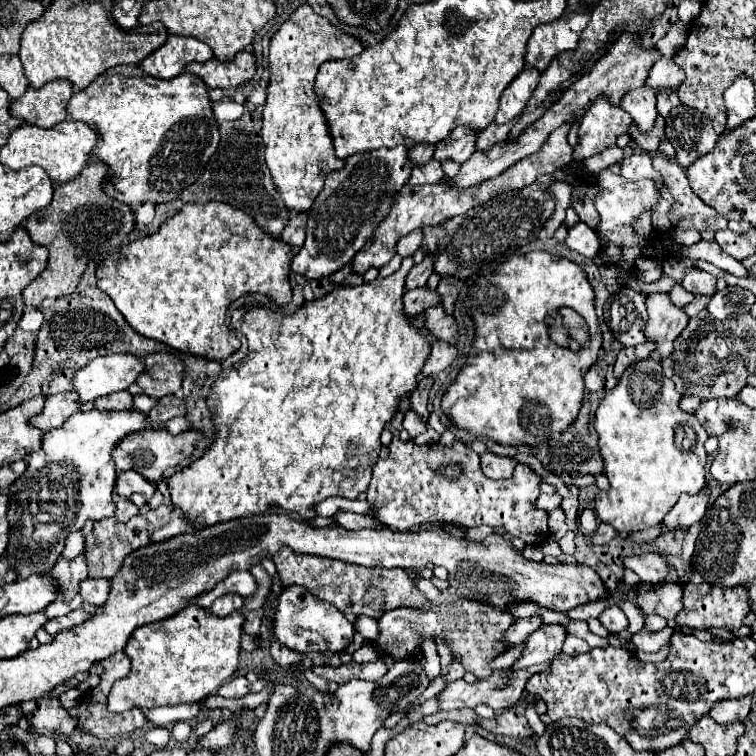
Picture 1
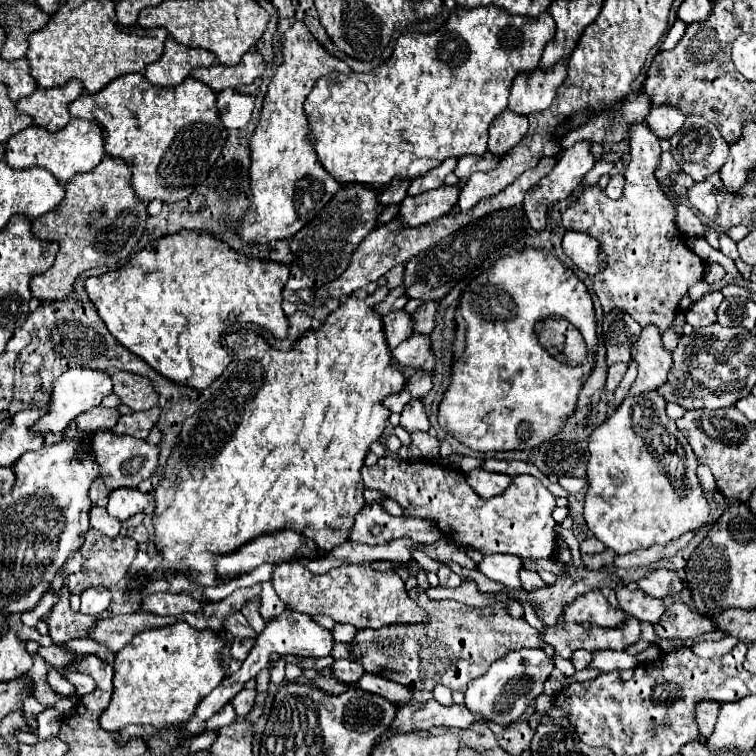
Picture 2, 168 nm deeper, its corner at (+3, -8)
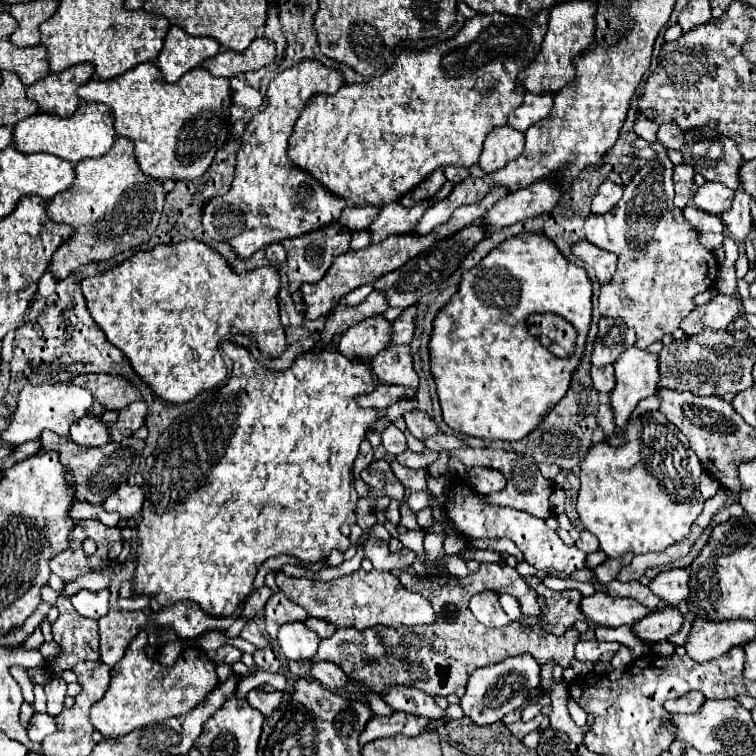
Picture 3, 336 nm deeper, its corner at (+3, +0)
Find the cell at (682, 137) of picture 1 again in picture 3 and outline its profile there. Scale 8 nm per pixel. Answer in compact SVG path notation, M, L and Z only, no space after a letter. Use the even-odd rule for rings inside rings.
M693 129L685 135L685 141L687 145L683 145L681 153L695 173L701 173L707 181L723 183L733 191L739 187L743 157L731 139L713 129Z

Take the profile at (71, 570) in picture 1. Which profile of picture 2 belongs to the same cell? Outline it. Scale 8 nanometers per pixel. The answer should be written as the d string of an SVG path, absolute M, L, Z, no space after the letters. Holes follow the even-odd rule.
M63 585L63 589L59 591L57 603L53 605L51 613L47 615L47 621L49 621L49 635L51 635L53 643L63 643L69 639L83 637L85 631L93 627L95 617L73 611L69 607L69 589L67 589L67 585Z

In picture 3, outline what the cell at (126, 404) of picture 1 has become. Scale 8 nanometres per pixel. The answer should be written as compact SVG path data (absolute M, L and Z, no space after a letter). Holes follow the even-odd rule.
M83 417L71 425L69 439L83 447L101 447L107 439L107 425L103 425L97 417Z

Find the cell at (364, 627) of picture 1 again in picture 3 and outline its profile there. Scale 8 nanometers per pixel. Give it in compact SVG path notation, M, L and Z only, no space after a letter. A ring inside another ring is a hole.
M307 617L303 623L305 623L307 627L311 627L311 631L315 631L319 639L331 637L331 635L335 633L335 625L331 625L331 623L325 623L325 621L319 621L319 619L311 619L311 617Z

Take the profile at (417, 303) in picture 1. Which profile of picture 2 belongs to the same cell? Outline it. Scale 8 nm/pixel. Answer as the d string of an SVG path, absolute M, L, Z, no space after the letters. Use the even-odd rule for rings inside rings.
M399 309L399 311L387 313L383 317L383 325L385 325L385 337L391 345L391 349L395 349L401 341L411 337L411 333L413 333L413 315L407 313L405 309Z

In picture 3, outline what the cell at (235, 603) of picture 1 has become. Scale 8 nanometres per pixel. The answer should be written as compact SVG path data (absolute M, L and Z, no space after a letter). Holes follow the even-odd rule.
M249 621L249 623L243 627L241 637L243 637L245 641L253 643L257 649L263 649L263 647L269 645L269 637L263 635L263 633L257 629L257 623L255 623L255 621Z

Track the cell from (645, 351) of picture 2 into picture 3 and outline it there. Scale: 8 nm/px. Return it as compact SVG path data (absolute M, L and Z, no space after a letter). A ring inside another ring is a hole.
M631 347L613 363L613 367L617 385L609 395L609 405L615 415L615 427L623 429L635 405L657 391L657 355Z

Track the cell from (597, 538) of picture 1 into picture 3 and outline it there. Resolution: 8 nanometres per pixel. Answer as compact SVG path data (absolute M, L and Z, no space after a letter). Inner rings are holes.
M583 531L579 535L579 539L575 541L575 547L579 547L583 553L593 553L593 551L599 549L599 543L597 543L597 539L589 531Z

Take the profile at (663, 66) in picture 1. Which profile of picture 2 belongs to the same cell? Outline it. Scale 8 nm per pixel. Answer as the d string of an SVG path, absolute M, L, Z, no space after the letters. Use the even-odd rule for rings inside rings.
M667 103L651 105L651 111L647 115L647 125L651 125L653 133L659 139L669 139L675 131L679 131L683 121L685 121L685 115L677 107Z

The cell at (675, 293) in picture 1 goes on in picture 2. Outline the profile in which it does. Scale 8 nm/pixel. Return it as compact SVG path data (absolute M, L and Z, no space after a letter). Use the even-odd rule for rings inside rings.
M631 123L629 125L629 149L631 149L631 163L627 165L625 177L627 185L623 189L623 197L617 200L609 199L599 187L589 187L583 191L583 195L575 201L575 205L567 207L563 221L567 231L583 231L589 233L599 241L599 257L605 263L605 269L601 269L593 277L595 293L603 305L603 311L611 309L623 309L631 313L631 317L643 327L649 323L659 325L659 331L663 333L675 319L679 299L687 295L687 289L701 281L705 277L705 261L695 255L691 249L687 249L685 241L673 241L679 235L679 229L675 227L675 207L669 199L663 197L659 183L653 175L655 167L659 165L659 137L651 131L647 123Z

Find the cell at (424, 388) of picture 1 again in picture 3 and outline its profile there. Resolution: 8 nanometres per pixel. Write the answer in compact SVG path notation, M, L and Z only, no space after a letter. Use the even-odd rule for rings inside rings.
M411 411L407 413L407 417L403 417L405 423L407 423L407 429L411 431L413 437L417 437L419 441L425 441L427 437L431 435L437 435L439 433L439 427L431 421L431 417L423 411Z

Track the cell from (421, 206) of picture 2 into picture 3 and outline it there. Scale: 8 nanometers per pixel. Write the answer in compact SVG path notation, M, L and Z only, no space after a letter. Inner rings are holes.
M399 201L395 205L385 205L377 219L369 225L371 243L381 243L389 235L405 235L409 233L417 221L423 217L425 209L431 207L431 201L423 201L423 205L415 205L415 209L403 209Z

